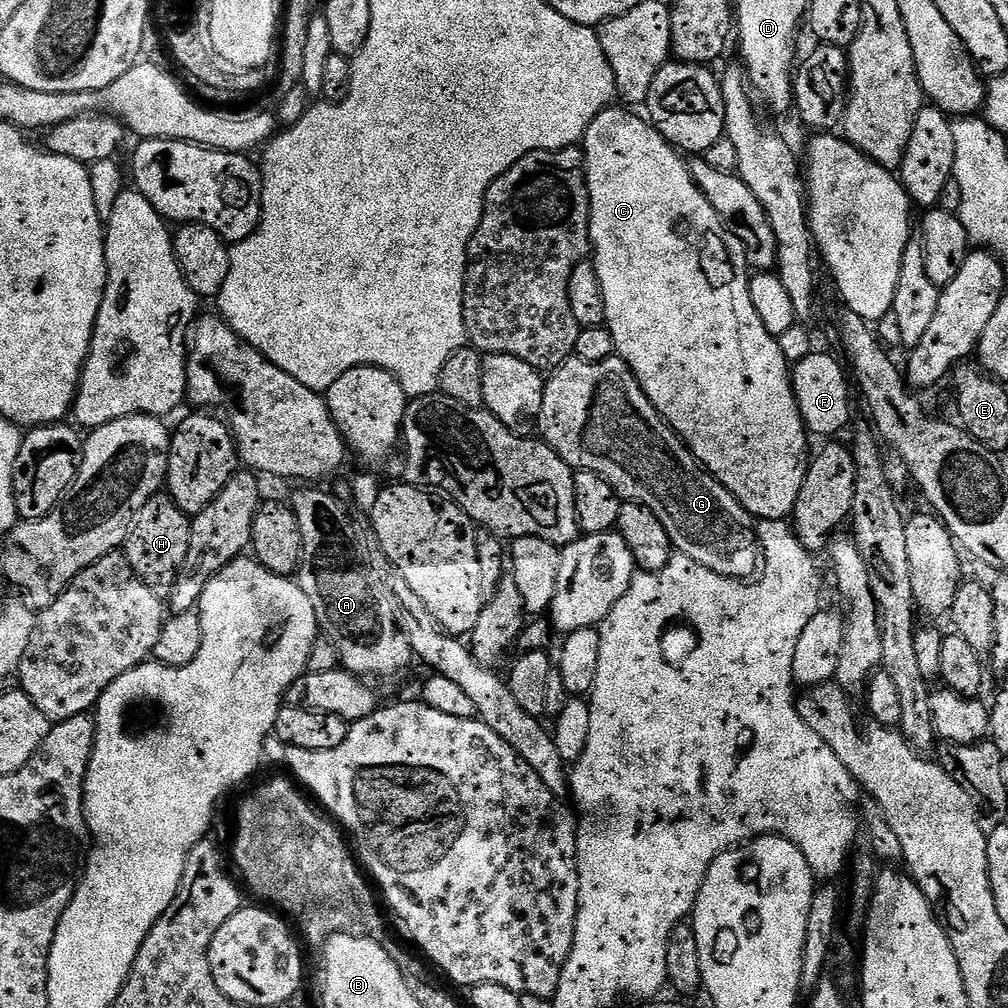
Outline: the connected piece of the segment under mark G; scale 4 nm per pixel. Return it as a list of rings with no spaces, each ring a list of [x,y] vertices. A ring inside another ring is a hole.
[[[575,358],[565,360],[559,368],[555,369],[547,377],[544,385],[544,397],[542,398],[542,410],[540,411],[538,428],[539,431],[544,431],[542,433],[544,443],[550,445],[573,470],[597,472],[599,476],[606,478],[606,482],[610,482],[610,486],[614,486],[614,490],[619,494],[621,501],[645,504],[656,515],[658,522],[662,522],[673,549],[679,555],[686,558],[694,558],[694,562],[706,566],[706,570],[714,570],[718,574],[729,576],[735,580],[748,580],[757,575],[758,569],[762,564],[762,557],[760,555],[760,537],[753,516],[745,510],[742,502],[738,502],[738,498],[734,498],[734,494],[730,494],[730,490],[726,490],[726,486],[722,486],[722,482],[718,482],[712,477],[712,473],[685,446],[683,440],[680,439],[680,435],[660,417],[658,410],[650,402],[650,398],[646,398],[642,386],[636,381],[636,376],[628,369],[628,363],[624,360],[619,358],[603,360],[602,362],[586,362],[585,360]]]

